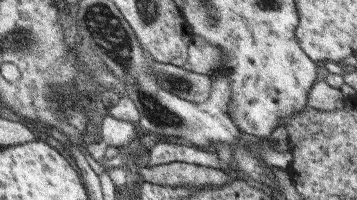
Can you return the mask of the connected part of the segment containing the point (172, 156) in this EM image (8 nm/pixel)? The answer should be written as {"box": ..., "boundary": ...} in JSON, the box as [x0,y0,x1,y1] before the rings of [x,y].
{"box":[147,142,228,169],"boundary":[[[167,142],[156,143],[147,152],[149,154],[148,167],[177,161],[214,169],[228,169],[228,166],[219,160],[214,151],[202,150],[195,146],[187,147]]]}

